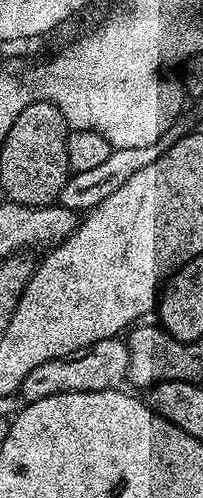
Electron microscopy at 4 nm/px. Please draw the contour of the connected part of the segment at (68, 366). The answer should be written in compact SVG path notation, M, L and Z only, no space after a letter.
M123 337L98 340L92 346L88 346L83 352L66 358L46 360L46 364L38 364L27 374L26 380L22 380L18 394L25 403L34 400L46 400L46 396L58 396L62 392L102 392L103 390L115 390L125 385L128 376L129 352L128 343Z

